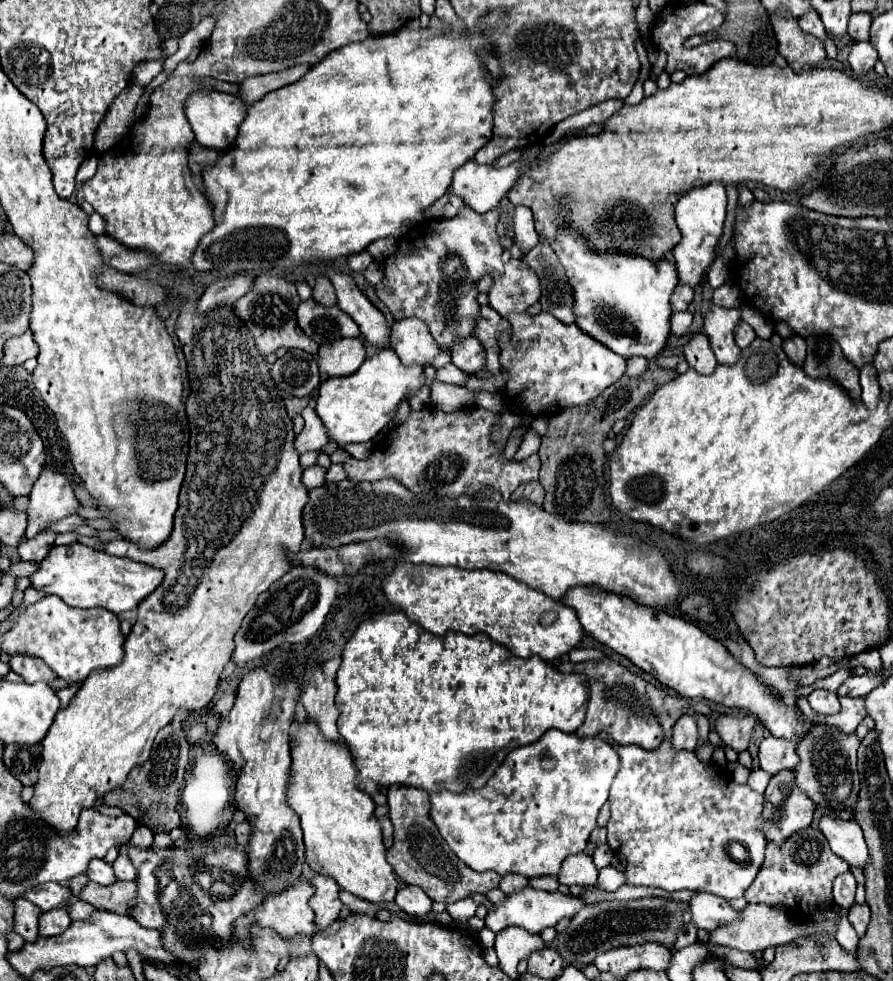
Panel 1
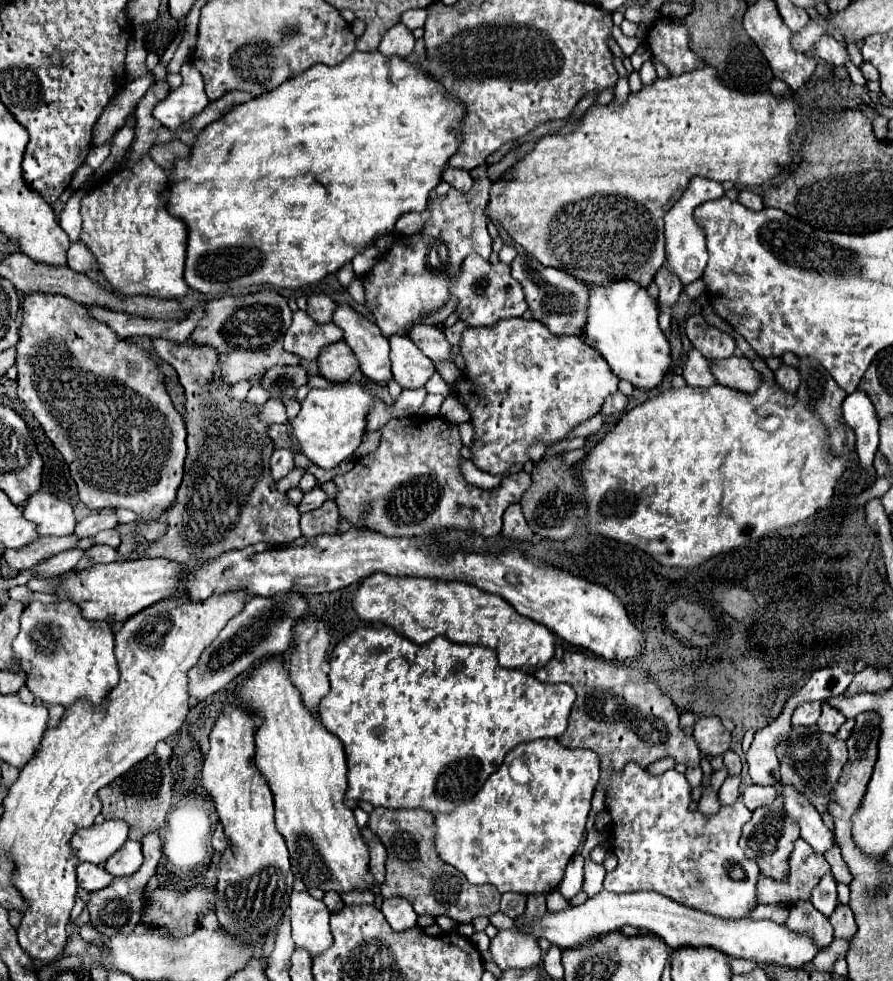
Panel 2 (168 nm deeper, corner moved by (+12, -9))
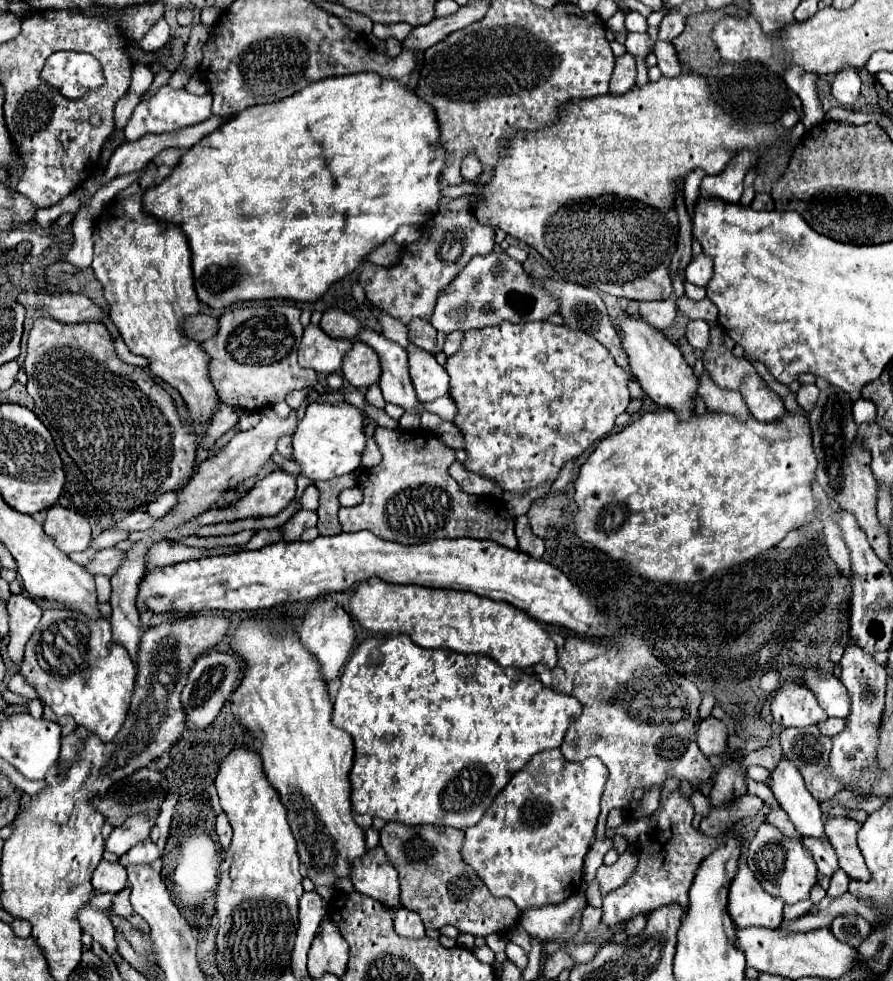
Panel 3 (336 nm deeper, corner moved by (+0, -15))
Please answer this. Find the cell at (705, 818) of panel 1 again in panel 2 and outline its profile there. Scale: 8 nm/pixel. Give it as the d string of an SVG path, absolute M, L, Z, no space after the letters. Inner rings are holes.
M628 763L624 771L616 773L610 787L606 807L612 815L612 851L618 857L618 867L606 873L606 891L656 891L722 919L744 919L754 911L760 869L738 847L740 829L752 817L742 801L720 809L716 815L690 811L690 785L682 773L670 769L652 777L636 763ZM734 867L740 867L742 873L732 877Z

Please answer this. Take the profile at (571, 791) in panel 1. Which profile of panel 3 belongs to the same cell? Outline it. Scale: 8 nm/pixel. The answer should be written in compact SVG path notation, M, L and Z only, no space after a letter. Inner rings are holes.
M558 749L542 751L530 759L530 763L514 773L510 783L496 795L494 803L486 809L484 817L478 825L468 827L464 831L464 845L462 845L462 859L468 863L484 885L496 897L510 897L518 909L532 909L562 903L564 899L578 893L582 885L582 865L584 855L594 839L596 819L600 813L600 797L604 791L604 783L608 779L608 769L600 759L588 757L584 761L566 761ZM544 761L562 761L562 769L552 775L534 777L534 771Z

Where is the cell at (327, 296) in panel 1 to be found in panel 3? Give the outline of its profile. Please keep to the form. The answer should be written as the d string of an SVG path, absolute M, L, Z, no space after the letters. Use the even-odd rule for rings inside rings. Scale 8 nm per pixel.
M330 307L324 311L324 317L320 321L320 327L330 335L330 337L336 337L336 339L354 339L356 333L360 331L360 321L338 309L338 307Z

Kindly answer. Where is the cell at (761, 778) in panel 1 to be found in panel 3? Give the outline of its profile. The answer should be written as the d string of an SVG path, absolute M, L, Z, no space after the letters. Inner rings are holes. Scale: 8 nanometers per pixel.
M770 807L766 821L768 821L768 823L772 823L774 827L778 827L778 829L784 829L790 837L800 839L800 833L796 833L796 831L794 831L794 827L792 827L792 823L790 823L790 819L788 819L788 815L786 815L786 811L784 811L782 807L776 807L776 809L774 809L774 807Z

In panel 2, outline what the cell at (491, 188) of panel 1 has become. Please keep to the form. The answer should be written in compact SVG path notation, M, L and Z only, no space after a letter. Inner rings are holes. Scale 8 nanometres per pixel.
M448 167L446 171L444 171L444 175L442 175L454 189L458 189L458 191L468 191L470 187L472 187L472 177L470 177L470 173L464 169L452 169L452 167Z

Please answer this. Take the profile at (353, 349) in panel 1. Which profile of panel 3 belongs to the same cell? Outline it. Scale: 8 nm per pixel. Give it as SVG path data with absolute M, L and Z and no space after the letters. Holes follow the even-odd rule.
M354 341L352 349L342 359L342 377L358 389L366 389L378 383L380 379L378 355L372 349L368 349L364 343Z

